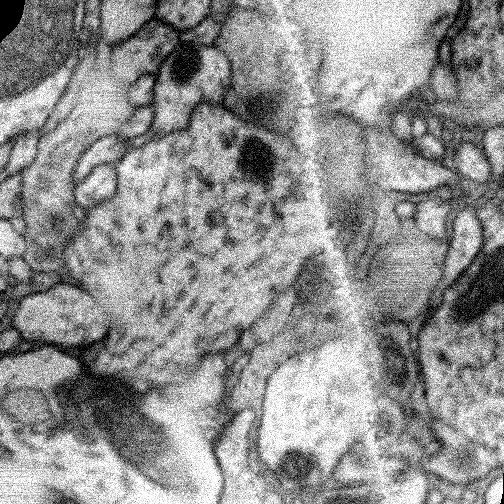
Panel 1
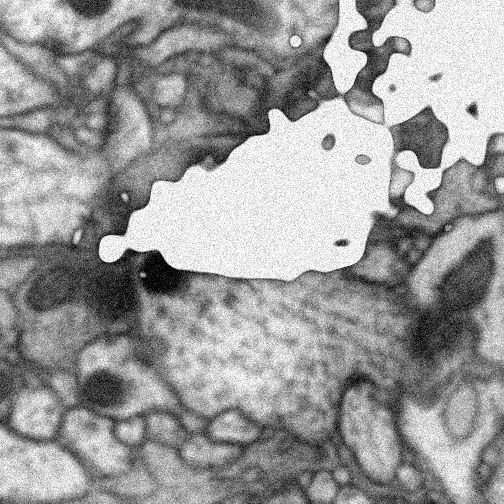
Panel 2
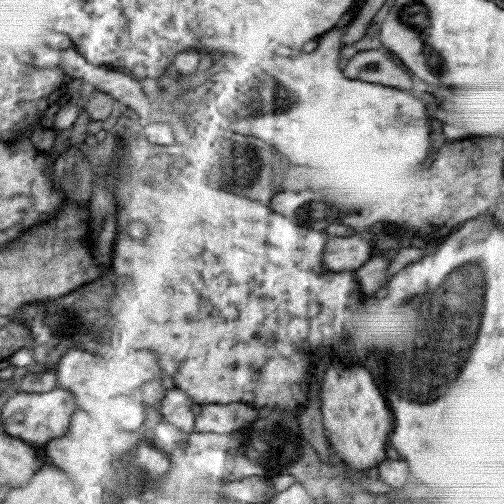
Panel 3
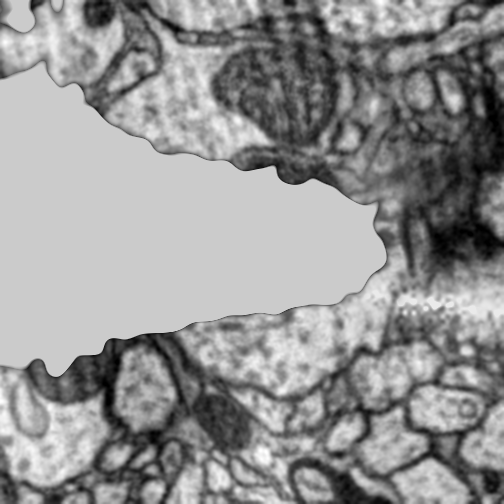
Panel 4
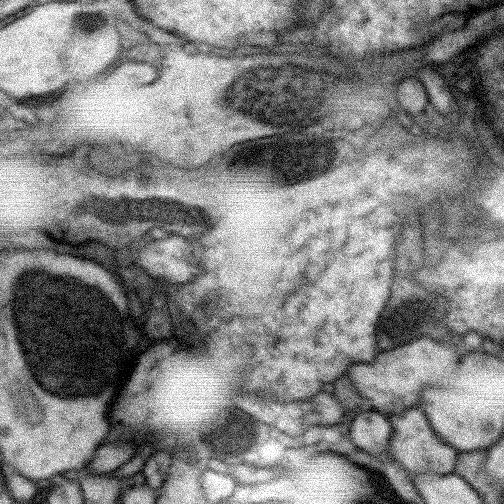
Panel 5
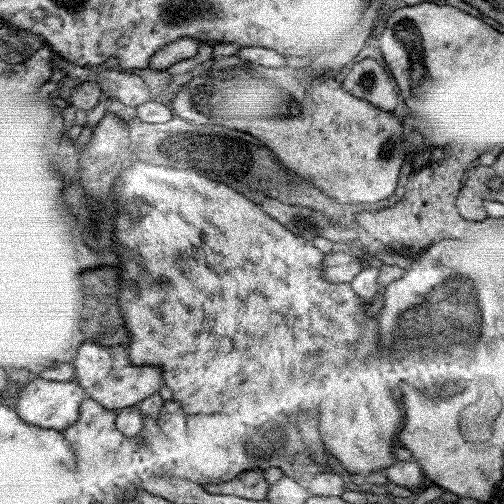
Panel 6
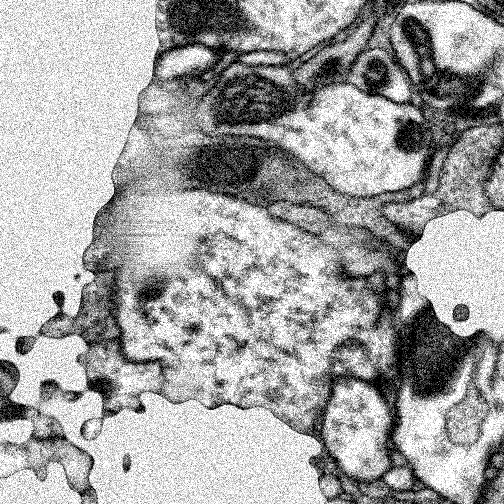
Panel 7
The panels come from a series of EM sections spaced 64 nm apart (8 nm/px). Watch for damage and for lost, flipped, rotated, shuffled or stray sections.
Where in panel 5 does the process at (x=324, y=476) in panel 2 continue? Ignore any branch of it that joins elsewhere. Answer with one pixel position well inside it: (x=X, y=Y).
(x=216, y=486)

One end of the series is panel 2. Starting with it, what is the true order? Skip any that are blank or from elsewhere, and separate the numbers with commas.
2, 1, 7, 6, 3, 4, 5

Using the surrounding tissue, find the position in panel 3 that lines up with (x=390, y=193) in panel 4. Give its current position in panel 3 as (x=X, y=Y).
(x=118, y=179)

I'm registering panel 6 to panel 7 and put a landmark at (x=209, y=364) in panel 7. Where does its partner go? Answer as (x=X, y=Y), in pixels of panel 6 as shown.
(x=211, y=372)

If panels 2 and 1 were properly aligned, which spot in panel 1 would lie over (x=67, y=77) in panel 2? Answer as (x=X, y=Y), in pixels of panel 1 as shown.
(x=485, y=132)

